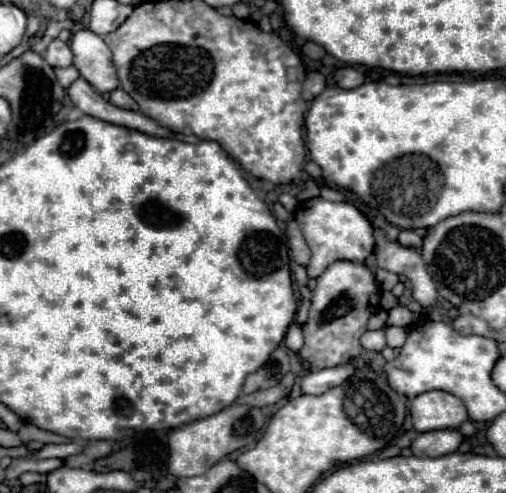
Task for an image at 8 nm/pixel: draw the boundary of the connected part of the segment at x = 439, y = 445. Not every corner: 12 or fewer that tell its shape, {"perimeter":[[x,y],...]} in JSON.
{"perimeter":[[429,431],[411,441],[417,457],[457,451],[459,431]]}

